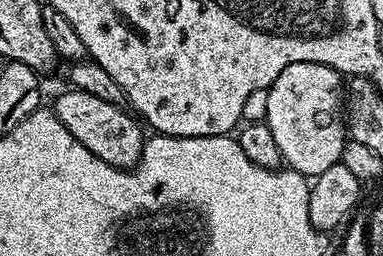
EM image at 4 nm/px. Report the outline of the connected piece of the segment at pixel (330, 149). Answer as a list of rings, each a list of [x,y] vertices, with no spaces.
[[[293,63],[269,87],[265,124],[272,129],[285,166],[307,177],[317,177],[343,158],[348,142],[344,118],[344,79],[328,65]]]

